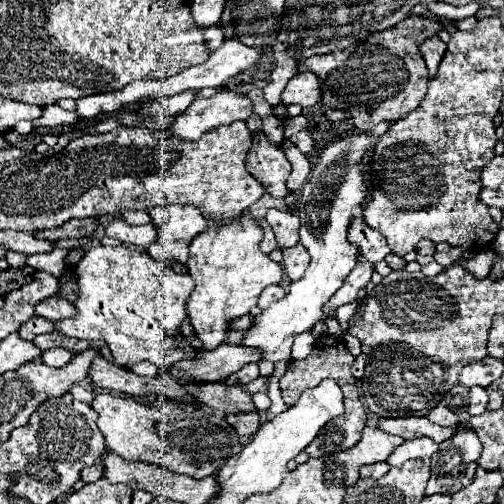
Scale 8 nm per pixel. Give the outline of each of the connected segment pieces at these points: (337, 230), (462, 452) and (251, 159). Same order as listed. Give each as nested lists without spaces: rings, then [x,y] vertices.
[[[328,107],[324,111],[328,119],[344,121],[348,123],[350,129],[346,131],[344,137],[338,137],[326,145],[318,165],[312,167],[310,177],[300,193],[302,195],[298,203],[298,217],[302,221],[300,243],[306,247],[306,251],[312,257],[310,265],[304,277],[294,281],[288,293],[280,301],[276,301],[276,305],[270,305],[260,315],[256,315],[254,329],[250,329],[250,333],[246,333],[242,341],[248,347],[260,347],[264,359],[268,361],[290,359],[290,347],[294,337],[304,331],[310,331],[314,323],[322,319],[322,305],[342,287],[344,279],[356,265],[358,247],[352,245],[346,239],[346,235],[350,223],[354,221],[354,211],[362,209],[368,199],[362,159],[366,151],[376,145],[376,137],[372,133],[358,131],[348,111],[330,111]]]
[[[458,425],[456,433],[438,445],[438,451],[432,457],[432,477],[426,487],[430,493],[456,493],[462,487],[462,477],[466,465],[478,461],[482,453],[482,441],[474,429]]]
[[[264,133],[254,135],[252,149],[246,155],[246,167],[274,199],[288,195],[286,179],[290,177],[292,167],[284,157],[284,151],[278,145],[272,145]]]

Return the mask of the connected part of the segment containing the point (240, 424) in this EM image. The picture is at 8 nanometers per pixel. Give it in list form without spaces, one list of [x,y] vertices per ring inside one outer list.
[[[252,411],[252,413],[232,413],[232,415],[226,415],[226,421],[238,431],[240,437],[252,437],[258,431],[258,427],[260,427],[258,411]]]

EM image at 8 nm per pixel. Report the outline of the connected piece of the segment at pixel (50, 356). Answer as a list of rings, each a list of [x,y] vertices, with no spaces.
[[[54,347],[54,349],[48,349],[42,353],[42,359],[46,365],[52,365],[52,367],[60,367],[60,365],[66,365],[70,359],[72,359],[72,353],[68,349],[62,349],[62,347]]]

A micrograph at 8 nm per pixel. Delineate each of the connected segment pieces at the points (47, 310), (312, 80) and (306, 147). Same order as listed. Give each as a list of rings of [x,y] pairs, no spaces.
[[[54,295],[54,297],[48,297],[44,299],[42,303],[36,305],[36,315],[48,319],[48,321],[64,321],[64,319],[70,319],[76,315],[76,307],[72,303],[68,303],[64,297],[60,295]]]
[[[304,71],[298,73],[296,77],[292,77],[282,93],[282,103],[294,103],[300,107],[310,107],[320,103],[322,99],[322,89],[320,89],[320,81],[312,71]]]
[[[300,131],[300,133],[296,133],[296,135],[292,135],[290,137],[290,141],[302,151],[302,153],[308,153],[312,147],[314,147],[314,139],[310,137],[310,133],[308,131]]]

